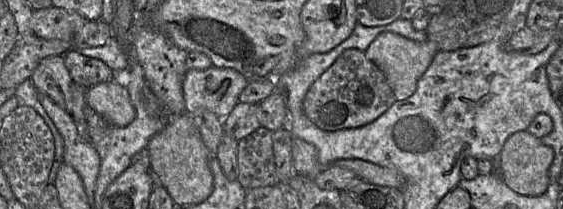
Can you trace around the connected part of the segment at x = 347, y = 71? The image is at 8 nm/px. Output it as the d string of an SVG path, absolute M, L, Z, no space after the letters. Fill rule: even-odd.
M358 49L344 51L310 87L303 100L307 118L321 130L354 129L376 121L395 103L384 73Z

